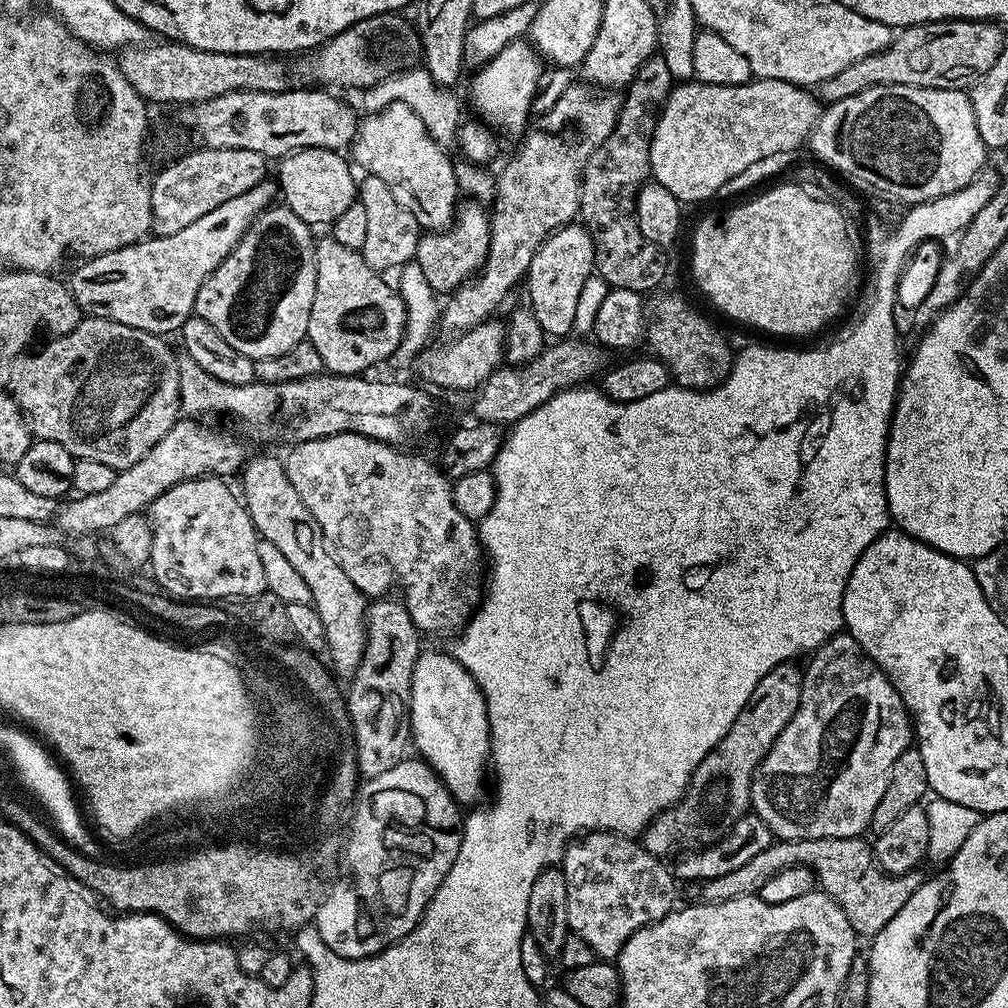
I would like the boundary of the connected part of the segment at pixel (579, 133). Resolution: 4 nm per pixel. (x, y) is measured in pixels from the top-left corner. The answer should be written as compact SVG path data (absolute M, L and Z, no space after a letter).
M587 82L572 84L540 117L533 119L523 133L524 141L520 149L512 156L512 161L501 170L500 176L494 180L494 199L490 204L490 248L479 272L471 280L459 286L443 303L440 324L450 330L449 333L459 334L466 329L489 319L493 312L507 296L508 292L525 279L531 260L551 232L557 232L564 225L573 223L580 211L580 178L584 164L594 154L594 150L614 130L620 117L622 96L619 91L593 86Z

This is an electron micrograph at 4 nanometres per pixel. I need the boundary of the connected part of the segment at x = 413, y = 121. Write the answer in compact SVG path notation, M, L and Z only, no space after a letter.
M406 102L388 104L365 117L359 121L350 145L355 167L365 168L363 171L369 176L382 178L396 201L414 214L421 229L447 228L456 219L458 185L454 160L444 153L445 145L429 134L422 118Z

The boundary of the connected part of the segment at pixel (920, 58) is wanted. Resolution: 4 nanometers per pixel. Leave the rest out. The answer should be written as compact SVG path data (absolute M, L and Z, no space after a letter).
M940 20L938 23L916 24L914 27L901 29L883 51L851 63L841 73L824 79L815 87L814 92L821 103L829 104L860 93L862 89L872 88L874 85L910 85L928 89L966 90L984 77L990 67L997 62L998 56L1006 47L1002 32L1003 29L999 25L989 21Z

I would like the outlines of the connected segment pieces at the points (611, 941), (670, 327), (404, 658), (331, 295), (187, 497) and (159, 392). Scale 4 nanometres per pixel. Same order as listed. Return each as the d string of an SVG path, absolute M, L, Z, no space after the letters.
M585 832L564 849L562 867L566 878L566 914L571 935L582 938L590 946L593 957L605 962L615 961L622 946L640 928L658 922L673 911L678 881L673 869L663 859L644 849L639 839L620 836L616 832Z
M660 296L646 312L647 351L663 362L668 368L668 375L682 388L714 388L727 378L732 371L734 348L728 345L726 337L720 333L720 328L708 316L703 316L684 296Z
M376 598L368 605L368 637L362 662L346 688L349 717L356 740L356 762L364 780L378 778L398 766L410 752L412 738L412 675L422 651L422 633L406 610L403 599Z
M331 236L320 237L316 246L316 285L314 306L310 306L307 339L316 347L325 369L334 376L359 376L375 364L383 365L398 350L404 337L406 310L399 291L384 281L385 277L368 265L360 251L342 246Z
M199 476L196 480L187 480L178 482L178 486L170 486L166 494L162 494L150 505L150 523L152 525L152 545L150 546L150 558L148 564L152 568L152 576L161 584L167 595L181 600L190 600L193 602L227 602L235 601L237 598L253 598L265 591L264 571L262 570L262 558L258 558L258 546L260 540L256 527L252 524L252 519L248 509L244 507L244 501L239 495L236 496L227 488L225 481L219 476Z
M97 316L81 319L80 324L74 326L74 330L70 330L70 334L49 339L47 341L49 344L33 360L25 362L24 369L21 370L20 377L16 380L16 388L14 387L14 399L19 404L20 411L24 413L27 423L30 425L30 432L34 434L32 436L36 440L53 440L56 443L61 443L76 460L90 458L94 462L103 462L106 466L117 470L134 466L134 462L141 460L151 450L154 442L166 438L168 431L174 427L176 421L181 419L182 416L180 391L178 390L177 353L172 352L171 346L164 340L167 339L155 332L138 330L134 326L122 326L122 322L114 322Z

